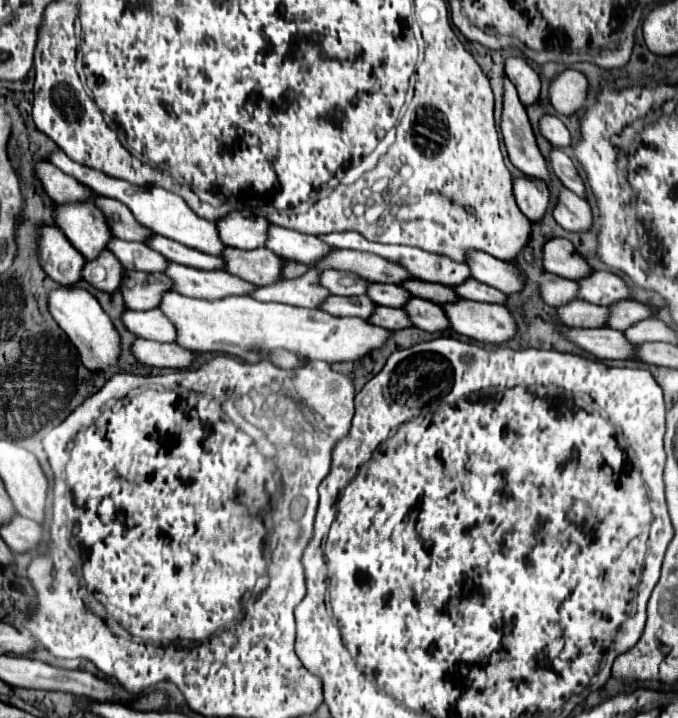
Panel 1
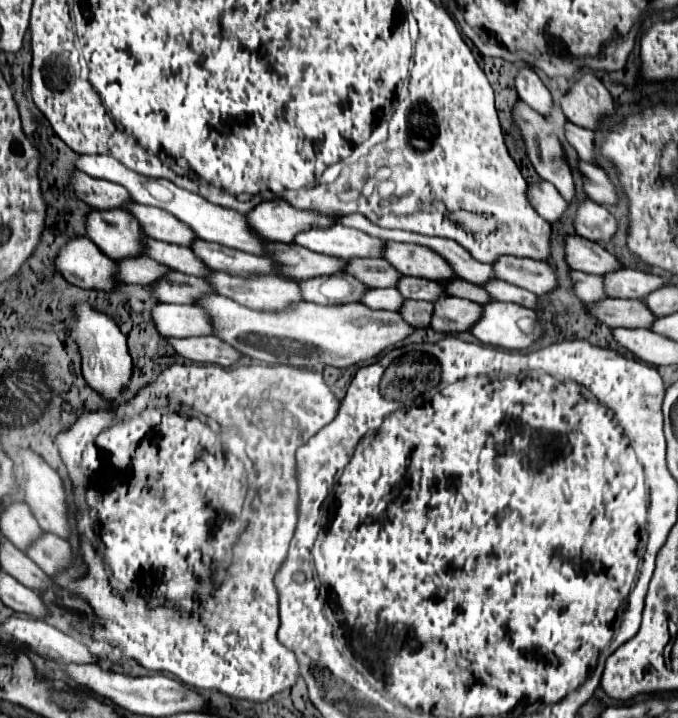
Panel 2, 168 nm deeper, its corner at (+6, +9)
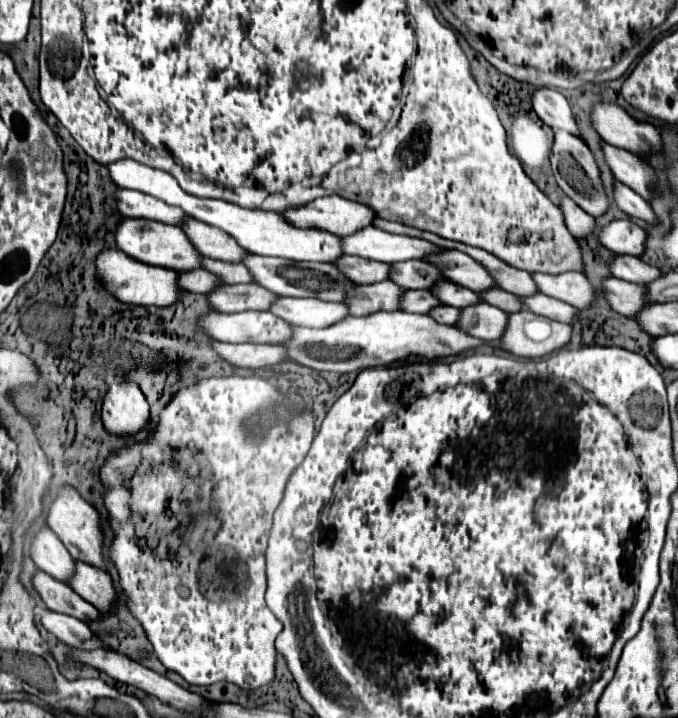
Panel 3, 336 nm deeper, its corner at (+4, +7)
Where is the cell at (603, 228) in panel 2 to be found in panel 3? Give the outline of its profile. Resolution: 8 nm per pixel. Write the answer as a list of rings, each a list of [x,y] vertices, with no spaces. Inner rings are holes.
[[[613,221],[607,227],[599,231],[601,243],[615,251],[617,255],[635,255],[641,257],[645,253],[645,241],[647,241],[647,231],[633,221]]]

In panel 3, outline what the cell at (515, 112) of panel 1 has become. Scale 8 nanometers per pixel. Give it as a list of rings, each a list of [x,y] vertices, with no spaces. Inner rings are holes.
[[[555,129],[555,145],[551,153],[551,167],[553,175],[559,183],[559,187],[565,191],[567,197],[571,197],[583,211],[587,211],[593,217],[601,217],[609,209],[609,195],[605,193],[605,187],[601,183],[601,171],[595,163],[593,153],[589,147],[575,135]]]

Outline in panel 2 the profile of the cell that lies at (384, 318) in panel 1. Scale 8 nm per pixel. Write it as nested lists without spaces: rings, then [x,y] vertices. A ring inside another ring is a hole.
[[[405,299],[399,313],[413,327],[429,327],[429,319],[431,319],[431,313],[433,313],[433,303]]]

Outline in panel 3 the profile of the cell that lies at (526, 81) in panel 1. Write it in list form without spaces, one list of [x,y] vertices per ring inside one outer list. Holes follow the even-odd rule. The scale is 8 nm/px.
[[[557,89],[535,91],[533,109],[539,115],[539,119],[543,123],[547,123],[549,127],[557,127],[557,129],[563,129],[563,131],[579,137],[577,119],[575,119],[575,115],[561,91],[557,91]]]

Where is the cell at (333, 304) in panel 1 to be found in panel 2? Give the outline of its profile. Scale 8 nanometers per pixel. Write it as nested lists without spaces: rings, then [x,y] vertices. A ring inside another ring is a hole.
[[[369,289],[361,303],[367,305],[369,309],[389,309],[389,311],[397,311],[401,307],[401,293],[397,289]]]

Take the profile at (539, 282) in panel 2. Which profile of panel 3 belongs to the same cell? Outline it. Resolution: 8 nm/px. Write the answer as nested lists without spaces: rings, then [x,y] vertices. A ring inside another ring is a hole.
[[[533,273],[541,293],[561,299],[577,309],[587,309],[595,301],[595,289],[583,273],[563,273],[563,275],[543,275]]]

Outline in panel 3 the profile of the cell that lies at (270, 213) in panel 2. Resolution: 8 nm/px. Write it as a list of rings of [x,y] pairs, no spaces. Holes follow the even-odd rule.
[[[339,195],[315,199],[313,203],[307,203],[307,207],[291,209],[283,215],[287,215],[287,219],[291,219],[299,227],[323,227],[343,237],[353,235],[367,225],[373,225],[373,219],[377,217],[371,207]]]

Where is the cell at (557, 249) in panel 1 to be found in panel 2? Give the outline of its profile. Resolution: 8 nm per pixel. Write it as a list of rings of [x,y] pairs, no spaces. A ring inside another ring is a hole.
[[[579,235],[565,237],[565,263],[571,269],[593,273],[593,275],[605,275],[621,267],[621,263],[609,251],[605,251],[599,243]]]

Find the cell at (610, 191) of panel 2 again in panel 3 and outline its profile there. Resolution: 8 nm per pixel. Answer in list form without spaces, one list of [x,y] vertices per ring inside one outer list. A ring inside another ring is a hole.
[[[617,183],[617,189],[615,189],[615,203],[619,205],[621,211],[625,211],[627,215],[631,217],[637,217],[637,219],[643,219],[651,225],[657,225],[659,223],[659,217],[655,215],[655,211],[651,209],[651,203],[645,201],[641,195],[637,195],[631,187],[623,185],[623,183]]]

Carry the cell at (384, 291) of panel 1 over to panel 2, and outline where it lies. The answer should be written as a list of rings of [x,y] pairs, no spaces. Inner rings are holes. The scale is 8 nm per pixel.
[[[403,277],[395,287],[397,287],[397,291],[403,293],[405,299],[427,299],[427,301],[433,301],[433,299],[445,295],[441,283],[419,279],[419,277]]]

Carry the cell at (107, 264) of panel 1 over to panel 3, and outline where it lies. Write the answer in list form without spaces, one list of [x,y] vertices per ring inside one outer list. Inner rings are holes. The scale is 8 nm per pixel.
[[[197,269],[197,271],[185,271],[179,273],[179,283],[183,289],[191,291],[191,293],[211,293],[217,287],[225,285],[215,273],[207,271],[207,269]]]

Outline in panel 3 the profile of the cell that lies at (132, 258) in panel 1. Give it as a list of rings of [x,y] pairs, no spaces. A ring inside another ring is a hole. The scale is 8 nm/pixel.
[[[203,259],[203,269],[221,275],[225,283],[251,283],[253,277],[247,273],[247,267],[241,267],[241,263],[223,263],[217,259]]]

